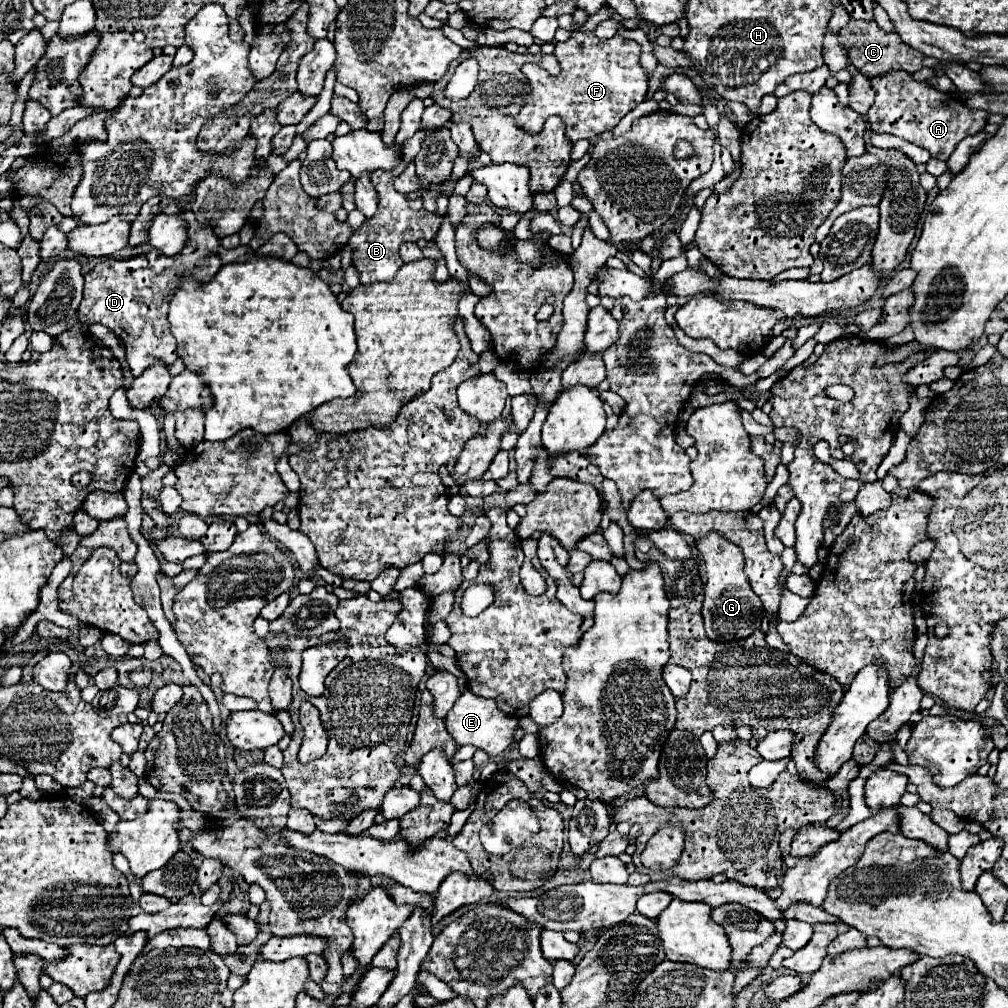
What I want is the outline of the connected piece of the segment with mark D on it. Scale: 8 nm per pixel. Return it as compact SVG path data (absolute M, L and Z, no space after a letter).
M192 210L180 212L180 218L182 216L184 222L188 222L188 240L180 254L168 258L160 252L148 252L124 260L106 258L84 276L84 298L78 306L78 320L88 324L100 322L112 328L126 348L130 372L134 376L142 374L152 362L162 360L164 364L172 364L176 360L176 338L170 334L166 316L178 278L188 272L198 282L208 282L222 266L222 260L216 254L220 240L214 230L200 226Z

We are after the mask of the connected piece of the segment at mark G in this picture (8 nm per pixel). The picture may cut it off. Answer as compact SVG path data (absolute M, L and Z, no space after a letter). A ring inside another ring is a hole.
M706 534L704 538L696 538L696 550L702 556L706 568L706 584L704 584L704 626L706 634L714 642L730 642L736 638L748 638L762 624L762 602L756 598L750 588L748 578L744 576L744 558L742 550L734 546L734 542L724 540L722 534Z

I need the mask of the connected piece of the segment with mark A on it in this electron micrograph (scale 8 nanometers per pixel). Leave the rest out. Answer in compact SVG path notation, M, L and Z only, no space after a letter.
M890 70L884 78L870 78L876 92L874 106L866 112L866 122L874 132L890 132L902 140L908 140L920 148L926 148L930 156L948 160L956 144L968 134L976 134L986 126L988 112L972 110L950 92L940 92L928 82L918 82L912 74L902 70Z

